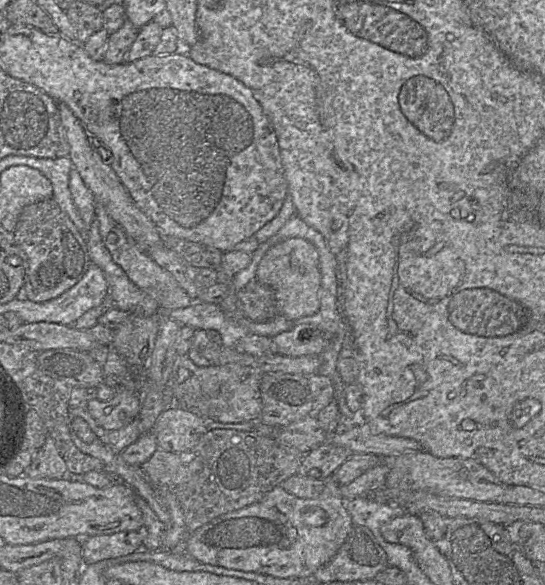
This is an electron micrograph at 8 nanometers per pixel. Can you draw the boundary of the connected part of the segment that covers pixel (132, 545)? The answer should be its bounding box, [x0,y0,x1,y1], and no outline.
[82,531,141,566]

